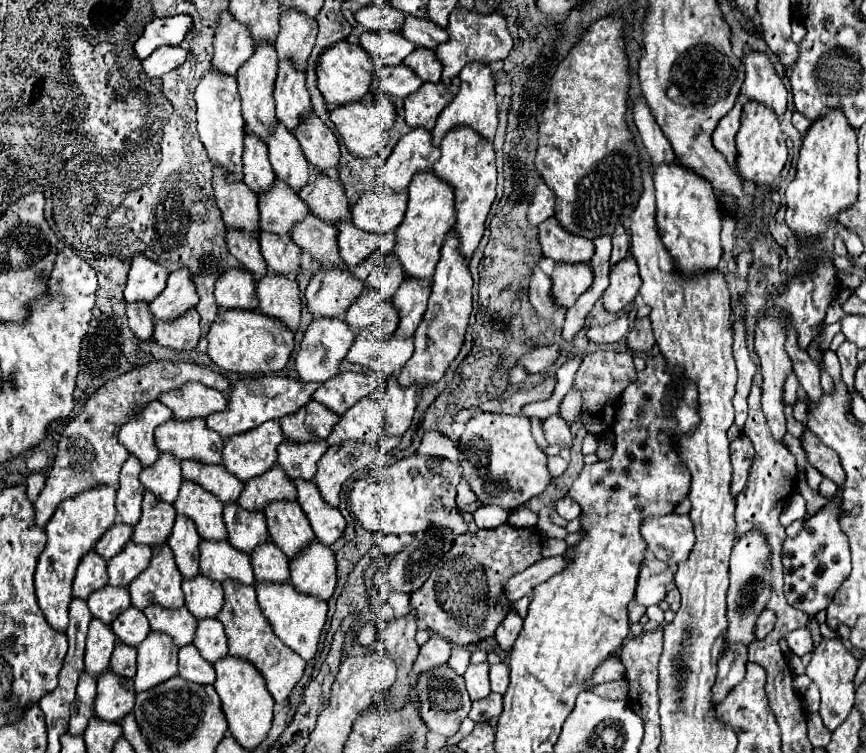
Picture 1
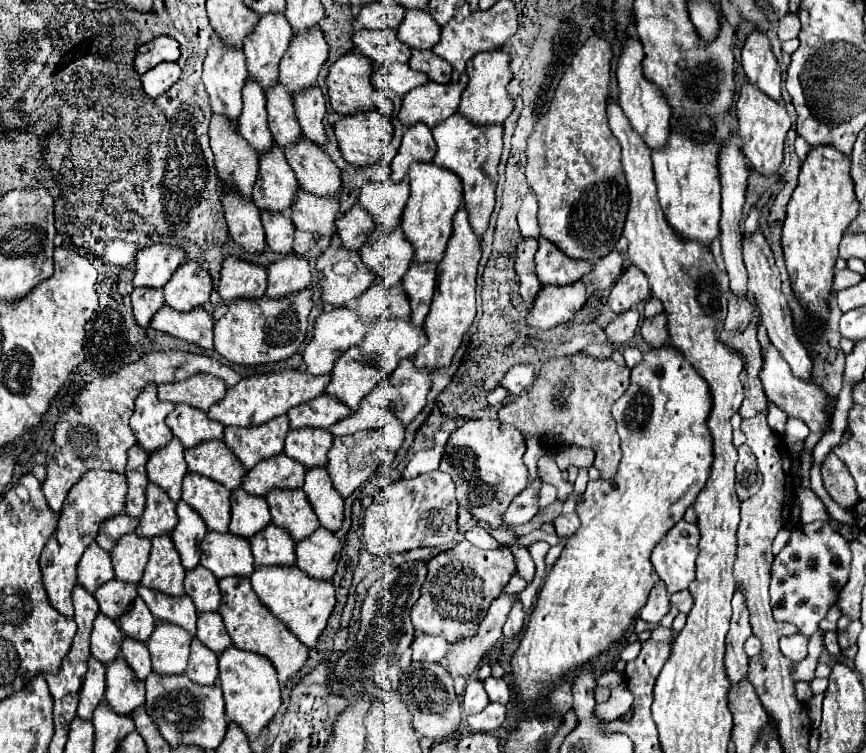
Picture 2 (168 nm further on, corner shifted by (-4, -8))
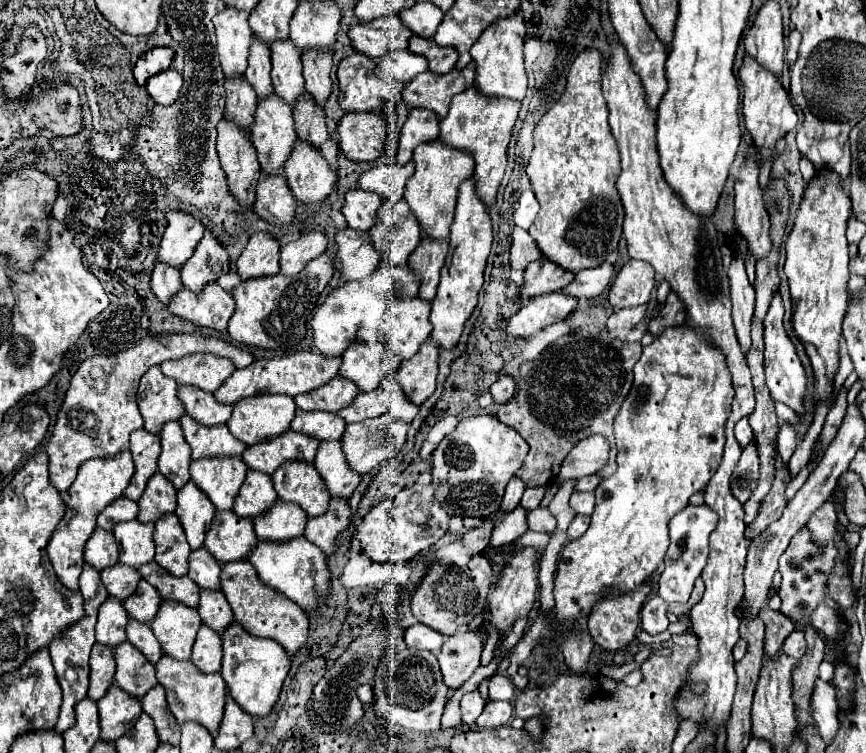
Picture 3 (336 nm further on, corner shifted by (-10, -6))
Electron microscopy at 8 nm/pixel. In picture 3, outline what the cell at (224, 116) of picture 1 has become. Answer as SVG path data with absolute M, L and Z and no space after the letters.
M224 7L212 21L216 27L216 51L224 77L242 77L248 67L248 53L252 41L248 15L240 15L240 11L230 11L230 7Z

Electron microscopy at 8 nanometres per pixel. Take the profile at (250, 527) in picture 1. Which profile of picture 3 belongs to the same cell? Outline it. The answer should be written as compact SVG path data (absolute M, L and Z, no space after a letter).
M248 471L246 481L242 483L240 493L234 501L234 513L238 517L254 519L254 517L266 513L276 503L276 499L278 499L278 495L274 495L272 477Z

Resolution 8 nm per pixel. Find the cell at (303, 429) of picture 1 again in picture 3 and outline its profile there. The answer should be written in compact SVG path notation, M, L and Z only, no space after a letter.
M334 377L330 383L322 385L320 389L314 389L306 395L298 395L298 399L294 399L294 401L296 401L298 409L302 409L302 411L338 413L340 409L350 407L358 393L360 391L352 383L346 383L346 379Z

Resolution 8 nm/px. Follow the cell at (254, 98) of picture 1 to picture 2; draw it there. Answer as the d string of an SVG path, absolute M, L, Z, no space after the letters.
M266 13L256 23L256 29L244 39L248 73L264 89L278 81L278 63L286 53L292 35L292 27L288 27L284 13Z

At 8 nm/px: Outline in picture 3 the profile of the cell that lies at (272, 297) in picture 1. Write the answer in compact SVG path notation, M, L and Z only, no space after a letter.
M312 231L302 235L300 239L280 247L280 273L286 277L298 275L310 259L316 259L326 249L326 235L320 231Z

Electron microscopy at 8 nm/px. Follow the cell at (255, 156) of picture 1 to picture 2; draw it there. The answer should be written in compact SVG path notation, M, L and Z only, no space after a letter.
M252 77L246 79L244 83L244 109L240 113L240 133L244 135L246 141L258 151L264 153L272 145L272 135L266 123L266 95Z

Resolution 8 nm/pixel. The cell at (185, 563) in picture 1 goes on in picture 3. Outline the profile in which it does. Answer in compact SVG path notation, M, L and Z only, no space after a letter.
M188 481L182 491L178 491L176 515L184 527L190 549L196 551L198 547L202 547L216 511L214 505L206 499L206 495L202 495L202 491L198 491L198 487L194 487L192 481Z

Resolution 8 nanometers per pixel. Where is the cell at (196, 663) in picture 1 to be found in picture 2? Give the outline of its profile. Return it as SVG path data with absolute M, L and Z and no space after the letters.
M192 639L192 653L186 675L200 685L214 685L218 679L218 655L212 653L200 639Z

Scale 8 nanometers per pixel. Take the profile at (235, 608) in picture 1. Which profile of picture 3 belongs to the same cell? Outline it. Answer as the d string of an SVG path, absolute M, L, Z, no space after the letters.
M246 559L238 561L238 563L222 565L220 585L222 585L222 593L226 595L226 601L230 603L232 611L234 611L234 621L238 625L242 625L250 635L274 639L276 643L280 643L286 649L286 653L290 657L296 651L300 651L300 647L308 641L310 623L308 623L308 617L304 615L304 611L298 609L294 603L288 603L288 599L282 599L282 595L278 595L270 587L266 587L258 579L252 563L248 563Z

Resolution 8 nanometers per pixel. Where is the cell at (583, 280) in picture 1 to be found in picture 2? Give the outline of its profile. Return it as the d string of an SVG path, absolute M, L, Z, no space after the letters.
M582 281L564 287L542 287L530 307L526 325L534 329L552 329L560 323L568 323L584 303L586 285L582 285Z

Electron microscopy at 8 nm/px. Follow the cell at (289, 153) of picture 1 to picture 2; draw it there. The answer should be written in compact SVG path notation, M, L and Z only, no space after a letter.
M272 85L272 93L266 93L268 99L268 125L272 131L274 141L284 149L286 145L294 143L300 137L300 125L296 121L294 103L288 93L284 93L284 87Z

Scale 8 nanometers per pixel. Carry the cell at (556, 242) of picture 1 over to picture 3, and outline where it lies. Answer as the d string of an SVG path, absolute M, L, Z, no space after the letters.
M540 257L530 267L526 267L526 283L522 287L522 295L536 297L546 295L554 291L562 291L566 285L570 285L574 279L574 273L562 269L554 261Z

